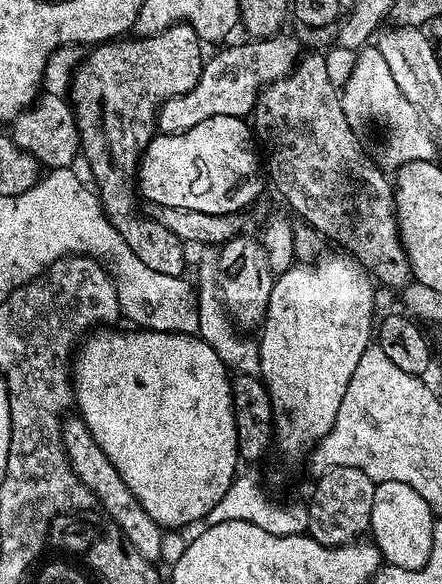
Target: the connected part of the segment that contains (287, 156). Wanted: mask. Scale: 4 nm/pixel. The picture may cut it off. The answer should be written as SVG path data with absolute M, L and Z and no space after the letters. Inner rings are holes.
M312 52L309 56L301 55L288 76L262 88L250 115L250 124L266 157L267 179L268 176L272 179L272 184L280 191L281 198L289 204L287 207L297 217L300 215L304 219L301 221L320 233L321 237L328 239L329 236L332 240L339 240L345 247L343 249L359 261L361 267L377 281L380 279L388 288L407 289L413 283L414 275L410 258L400 245L393 181L389 177L387 180L382 169L375 168L366 160L363 146L356 141L357 129L352 121L346 118L338 84L332 81L323 54ZM352 200L364 204L364 212L348 212L352 208Z

